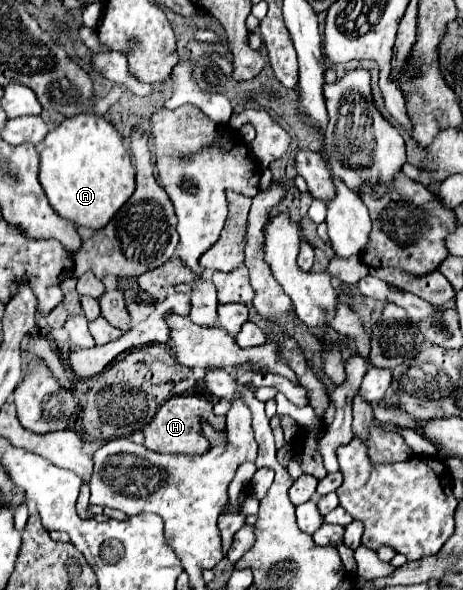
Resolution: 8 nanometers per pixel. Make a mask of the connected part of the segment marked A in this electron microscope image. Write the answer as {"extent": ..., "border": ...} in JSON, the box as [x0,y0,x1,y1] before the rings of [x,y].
{"extent":[38,113,134,229],"border":[[[94,113],[68,117],[44,137],[38,179],[60,217],[90,229],[102,229],[134,193],[130,151],[116,127]]]}

